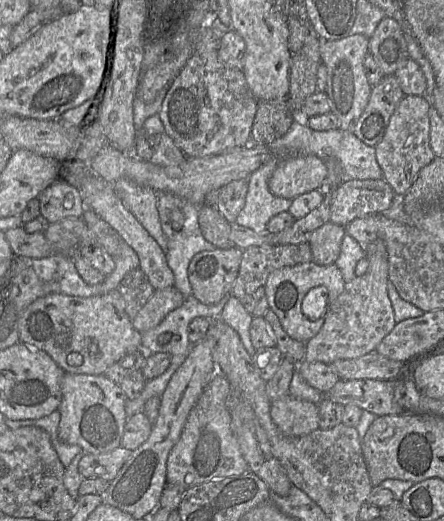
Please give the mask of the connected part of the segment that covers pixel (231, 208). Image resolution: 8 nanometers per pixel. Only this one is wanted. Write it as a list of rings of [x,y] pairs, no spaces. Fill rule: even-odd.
[[[248,178],[232,181],[208,193],[202,205],[216,208],[228,223],[234,223],[245,206],[248,187]]]

